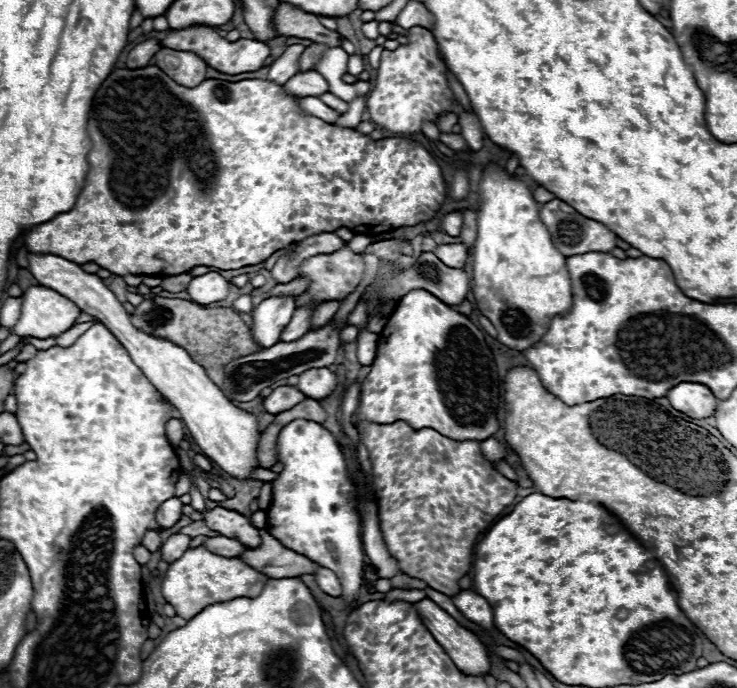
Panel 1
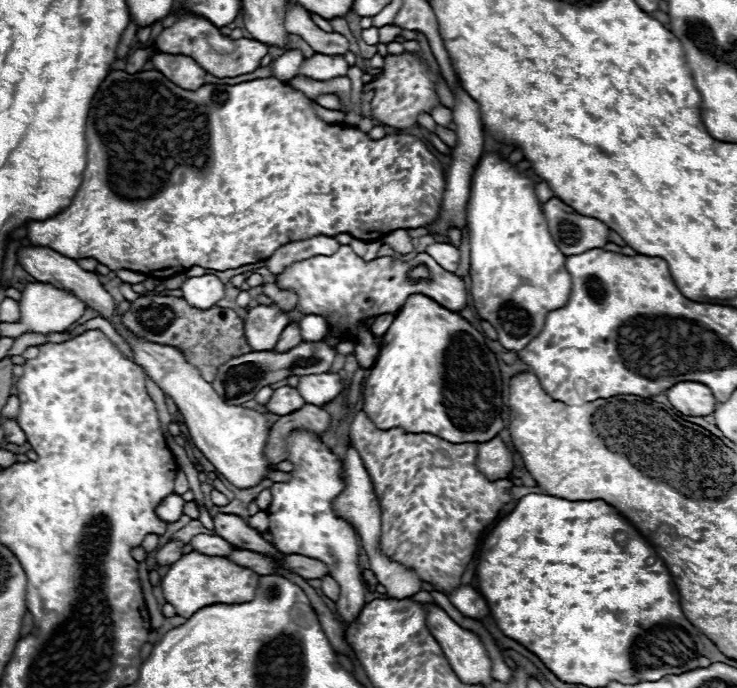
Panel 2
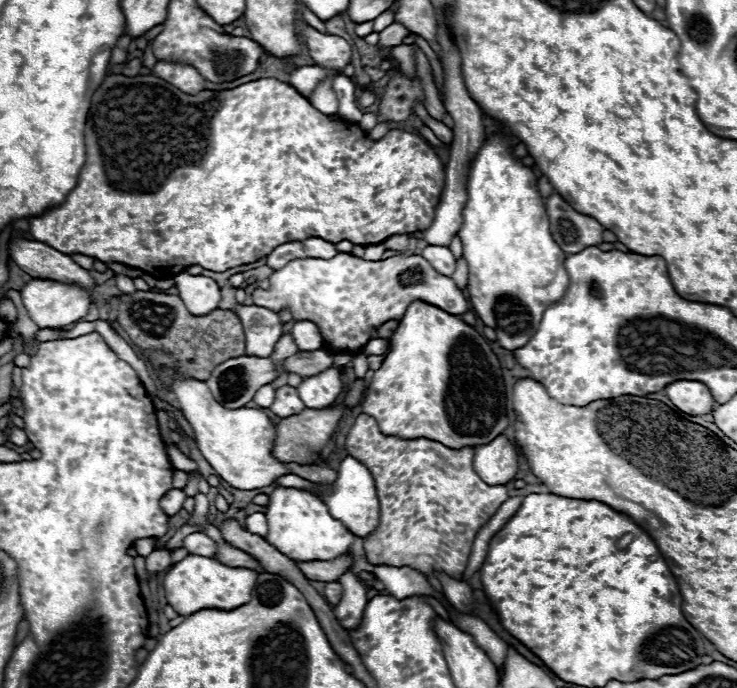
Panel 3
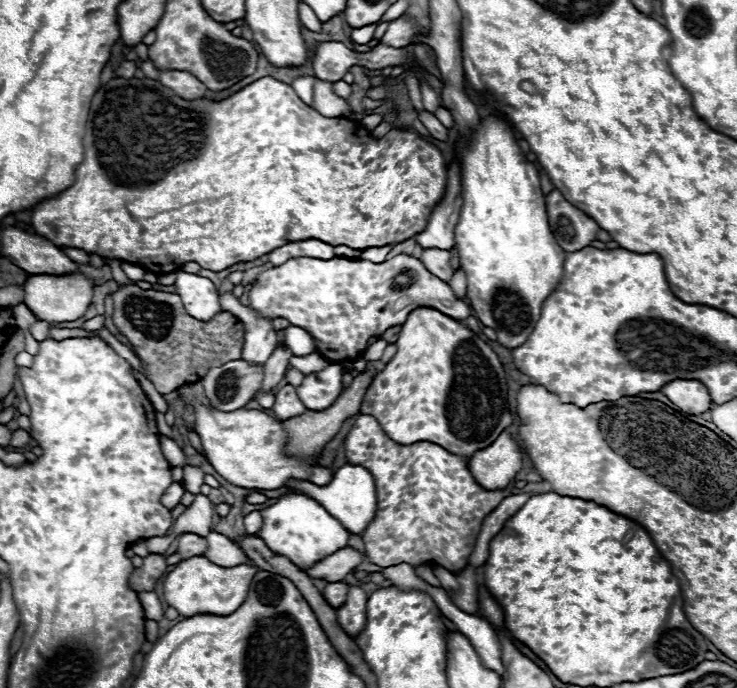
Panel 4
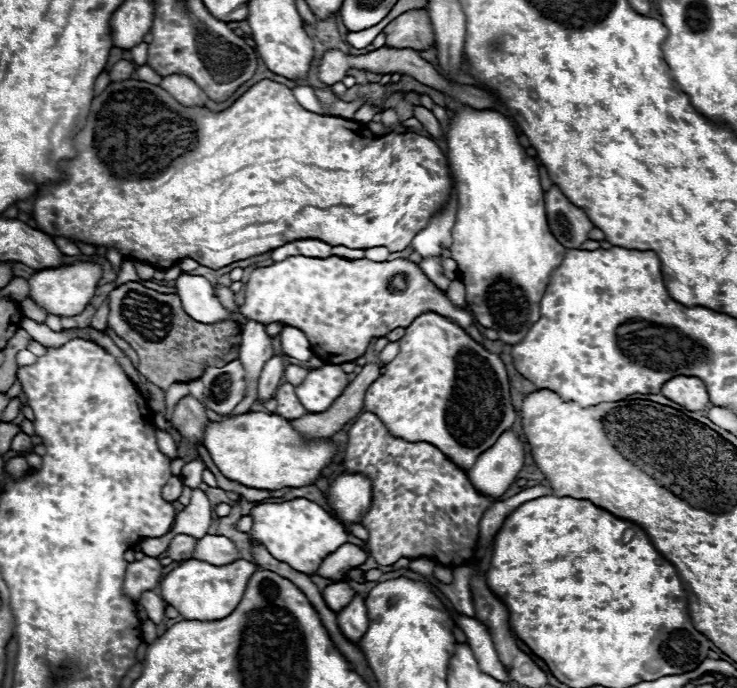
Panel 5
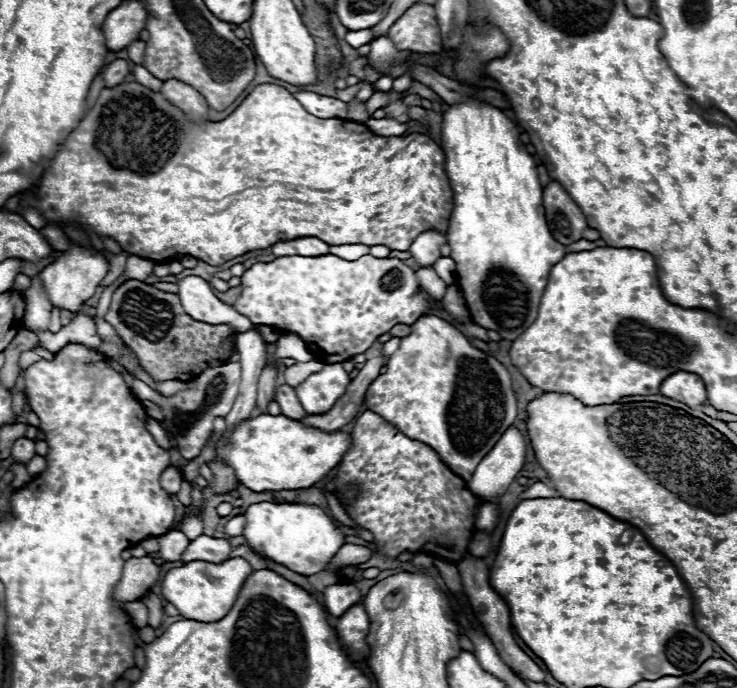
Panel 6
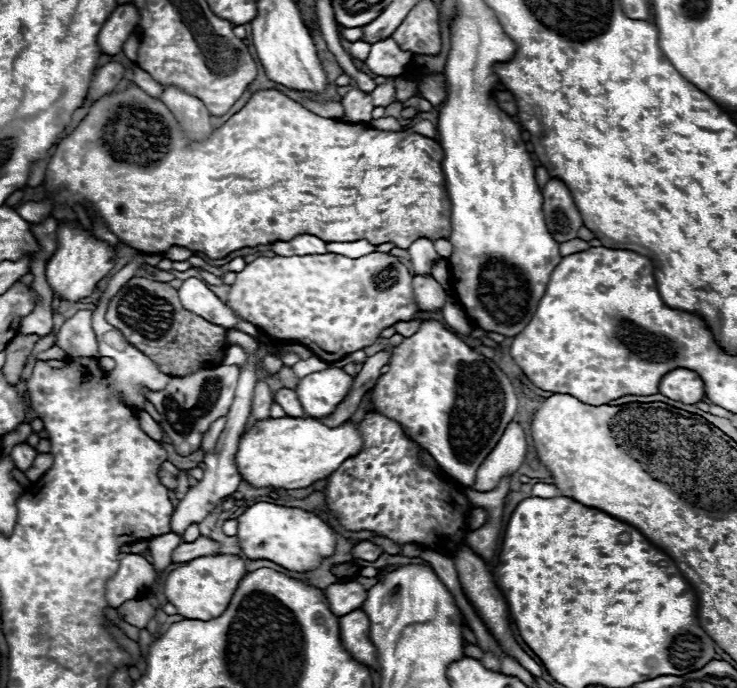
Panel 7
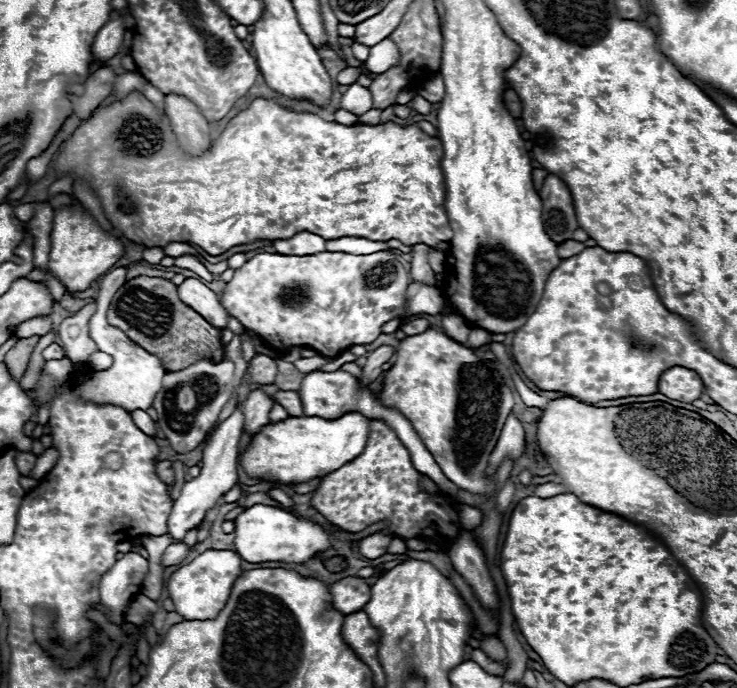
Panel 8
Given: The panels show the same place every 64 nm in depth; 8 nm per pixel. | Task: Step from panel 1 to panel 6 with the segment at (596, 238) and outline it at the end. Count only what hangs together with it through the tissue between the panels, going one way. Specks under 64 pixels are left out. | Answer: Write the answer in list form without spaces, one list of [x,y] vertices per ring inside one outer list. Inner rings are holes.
[[[550,182],[544,188],[544,210],[546,210],[548,228],[560,244],[570,246],[582,240],[582,232],[588,228],[586,216],[572,202],[566,190],[558,186],[558,182]]]

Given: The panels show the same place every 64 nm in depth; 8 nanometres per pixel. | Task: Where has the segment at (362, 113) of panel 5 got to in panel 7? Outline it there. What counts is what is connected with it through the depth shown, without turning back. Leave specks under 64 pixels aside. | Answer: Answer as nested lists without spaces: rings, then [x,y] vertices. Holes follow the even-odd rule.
[[[388,78],[386,84],[376,86],[374,92],[370,94],[372,96],[372,106],[388,106],[388,104],[392,104],[394,102],[394,94],[396,94],[394,78]]]

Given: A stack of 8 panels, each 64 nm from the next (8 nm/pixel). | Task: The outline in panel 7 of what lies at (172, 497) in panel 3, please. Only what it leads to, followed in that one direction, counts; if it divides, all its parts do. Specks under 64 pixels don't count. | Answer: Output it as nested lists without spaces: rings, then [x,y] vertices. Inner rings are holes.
[[[164,462],[164,464],[162,464],[162,470],[158,472],[158,476],[160,476],[160,482],[162,482],[168,490],[176,490],[176,486],[178,486],[178,482],[176,482],[176,478],[178,478],[178,468],[176,468],[174,464]]]

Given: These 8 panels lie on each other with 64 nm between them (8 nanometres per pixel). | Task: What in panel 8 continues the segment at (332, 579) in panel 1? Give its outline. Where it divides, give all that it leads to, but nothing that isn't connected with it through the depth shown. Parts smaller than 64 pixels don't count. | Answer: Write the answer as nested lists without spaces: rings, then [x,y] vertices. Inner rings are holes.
[[[342,578],[330,586],[332,606],[342,614],[352,614],[362,610],[362,606],[370,600],[370,586],[362,578]]]

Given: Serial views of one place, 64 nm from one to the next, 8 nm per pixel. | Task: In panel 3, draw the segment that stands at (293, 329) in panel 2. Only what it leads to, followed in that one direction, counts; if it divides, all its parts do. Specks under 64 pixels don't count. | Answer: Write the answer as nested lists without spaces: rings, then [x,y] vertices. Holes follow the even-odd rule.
[[[284,332],[284,334],[282,334],[282,338],[280,338],[280,340],[276,342],[276,346],[274,346],[272,358],[274,358],[276,362],[280,362],[280,360],[288,358],[290,354],[294,354],[296,350],[298,350],[298,346],[296,346],[296,342],[294,342],[292,334],[290,334],[290,332]]]

